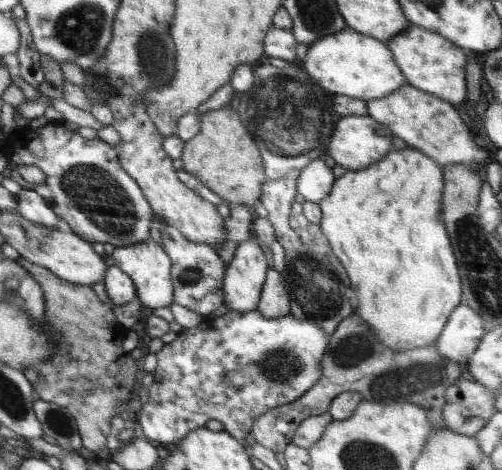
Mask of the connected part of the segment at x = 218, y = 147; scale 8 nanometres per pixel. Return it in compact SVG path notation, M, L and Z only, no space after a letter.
M229 103L221 109L207 111L201 116L200 133L184 142L182 155L180 156L180 159L184 162L182 169L192 174L199 182L203 182L221 199L227 200L227 204L253 207L261 199L263 183L266 179L264 164L256 142L246 132L239 118L235 103Z

